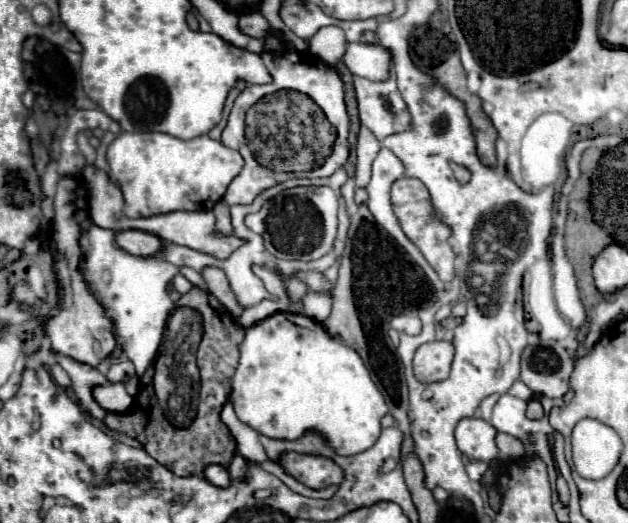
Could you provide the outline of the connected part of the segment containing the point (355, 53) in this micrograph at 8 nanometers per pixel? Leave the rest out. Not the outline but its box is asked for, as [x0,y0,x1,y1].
[342,44,392,80]

